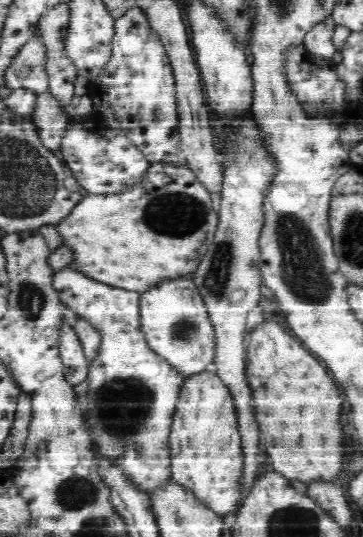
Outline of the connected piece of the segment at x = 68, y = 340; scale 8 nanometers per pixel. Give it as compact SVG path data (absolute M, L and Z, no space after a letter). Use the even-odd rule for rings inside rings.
M68 323L64 325L64 331L61 333L59 350L61 351L66 382L72 387L86 382L89 375L89 364L86 361L80 339Z

